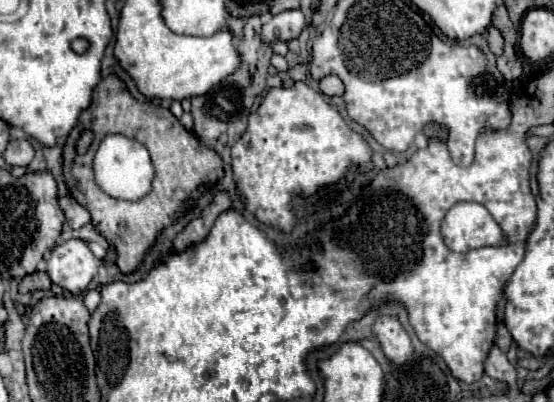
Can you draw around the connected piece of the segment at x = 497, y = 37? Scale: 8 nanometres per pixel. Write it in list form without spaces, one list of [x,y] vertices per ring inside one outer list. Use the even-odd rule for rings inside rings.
[[[490,27],[490,37],[488,37],[488,43],[490,43],[490,49],[496,53],[496,55],[502,55],[504,53],[504,41],[502,41],[502,35],[498,29]]]

